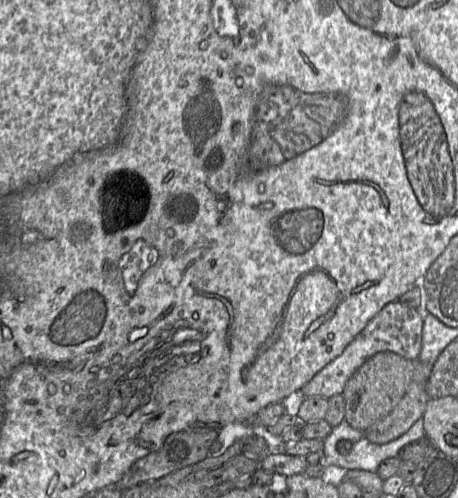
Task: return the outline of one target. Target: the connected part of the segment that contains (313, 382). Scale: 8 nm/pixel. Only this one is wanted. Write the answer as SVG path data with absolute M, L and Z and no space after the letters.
M398 301L385 305L366 325L366 327L348 344L344 351L321 369L300 390L306 397L323 396L327 399L342 394L351 376L370 357L378 352L391 351L415 361L422 347L423 312Z

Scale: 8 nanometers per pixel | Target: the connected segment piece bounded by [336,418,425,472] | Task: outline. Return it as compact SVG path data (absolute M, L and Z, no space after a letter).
M420 418L407 432L386 444L373 443L363 436L355 443L351 442L353 447L348 454L339 453L336 458L343 462L345 469L376 472L383 460L398 457L404 446L424 436L423 418Z

